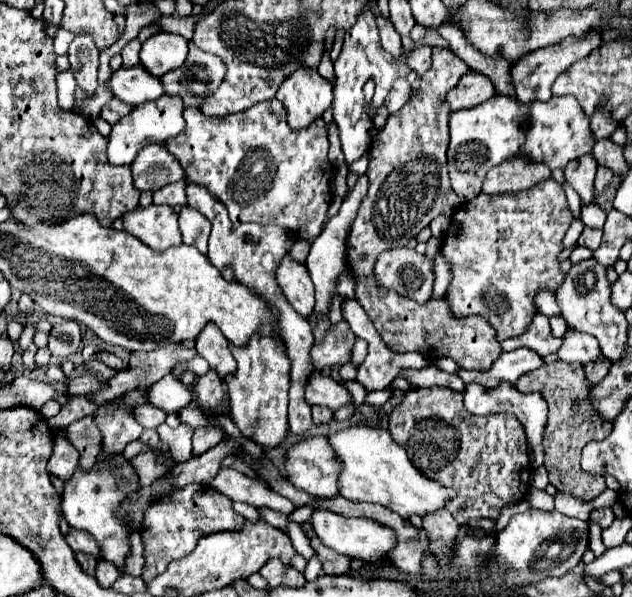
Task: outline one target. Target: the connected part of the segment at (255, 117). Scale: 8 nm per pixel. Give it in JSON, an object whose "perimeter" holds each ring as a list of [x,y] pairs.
{"perimeter":[[[277,98],[259,102],[243,112],[227,114],[223,118],[207,118],[197,106],[185,106],[185,130],[175,138],[165,142],[165,148],[179,160],[185,176],[209,190],[213,198],[217,198],[229,212],[229,220],[233,228],[243,222],[255,224],[277,224],[291,230],[299,240],[313,242],[321,234],[321,226],[327,218],[327,208],[331,202],[331,176],[333,166],[327,160],[327,128],[323,118],[309,126],[307,130],[293,132],[283,114],[283,106],[279,106]]]}

